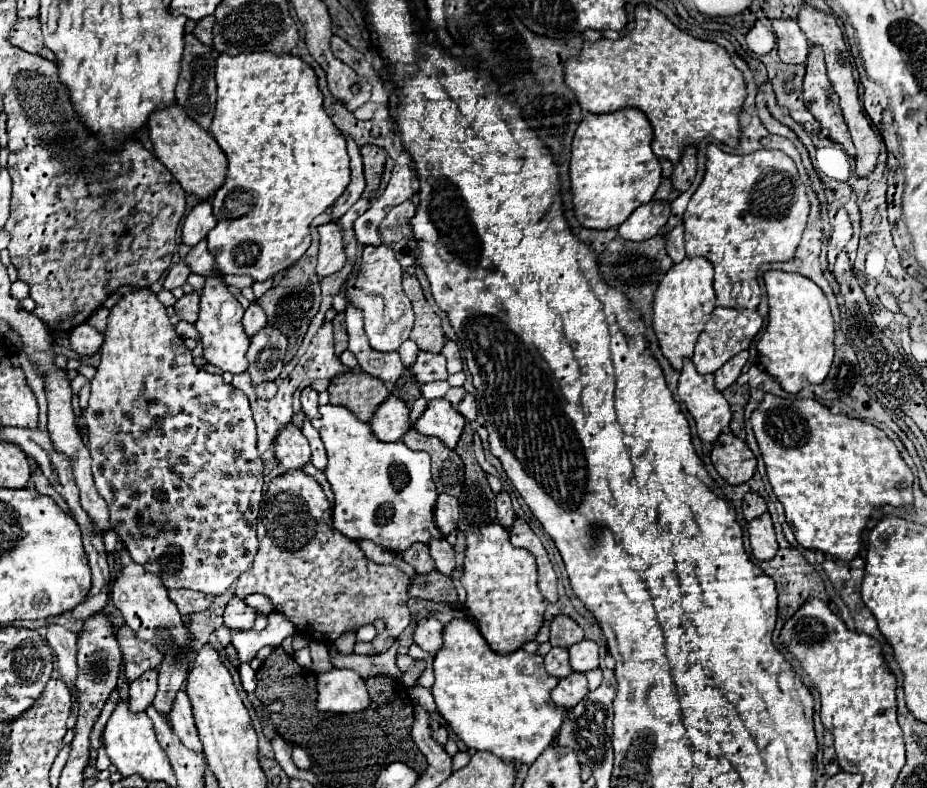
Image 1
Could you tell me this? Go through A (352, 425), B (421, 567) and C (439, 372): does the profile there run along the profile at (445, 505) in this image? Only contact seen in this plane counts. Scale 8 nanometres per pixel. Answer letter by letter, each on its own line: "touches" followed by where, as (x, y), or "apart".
A: touches (434, 517)
B: apart
C: apart

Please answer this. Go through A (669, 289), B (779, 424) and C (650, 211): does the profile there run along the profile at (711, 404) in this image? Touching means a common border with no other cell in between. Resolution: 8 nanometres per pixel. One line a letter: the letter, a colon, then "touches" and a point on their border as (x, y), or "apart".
A: touches (682, 362)
B: apart
C: apart

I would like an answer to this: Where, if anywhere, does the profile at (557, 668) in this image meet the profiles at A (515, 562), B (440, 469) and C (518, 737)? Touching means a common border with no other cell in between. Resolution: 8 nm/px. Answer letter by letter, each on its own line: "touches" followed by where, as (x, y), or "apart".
A: apart
B: apart
C: touches (547, 671)

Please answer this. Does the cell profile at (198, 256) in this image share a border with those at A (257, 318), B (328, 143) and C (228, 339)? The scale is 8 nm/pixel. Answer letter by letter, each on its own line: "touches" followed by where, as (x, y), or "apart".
A: apart
B: touches (213, 257)
C: touches (213, 272)

